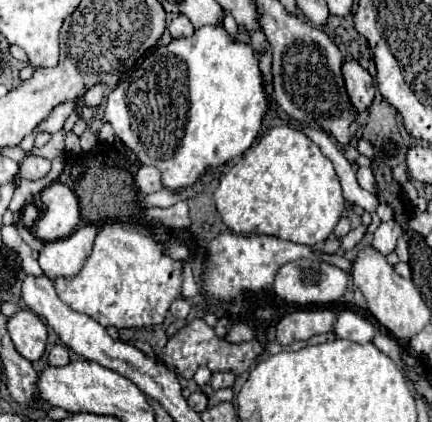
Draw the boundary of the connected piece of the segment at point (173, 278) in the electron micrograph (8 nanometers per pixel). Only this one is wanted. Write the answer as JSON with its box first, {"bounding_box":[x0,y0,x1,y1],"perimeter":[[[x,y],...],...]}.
{"bounding_box":[55,222,183,326],"perimeter":[[[111,222],[99,228],[93,252],[79,276],[71,280],[57,278],[55,290],[71,310],[95,318],[101,326],[155,326],[165,320],[171,302],[181,296],[183,264],[183,260],[167,256],[163,246],[149,234],[141,236],[133,224]]]}

